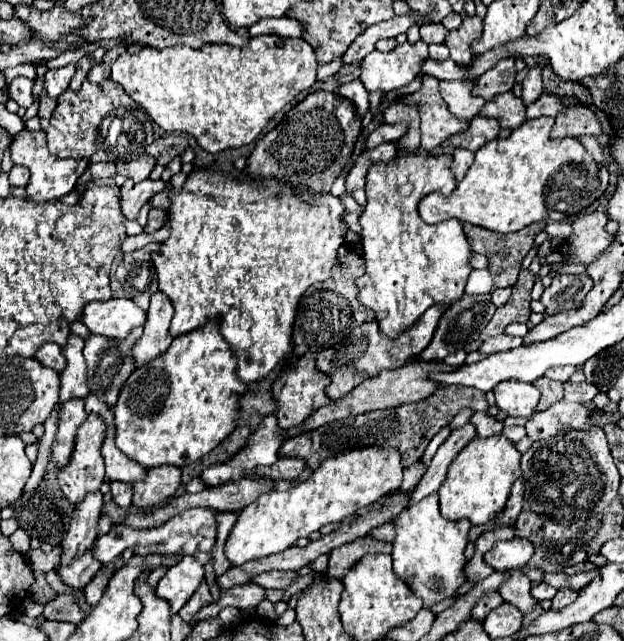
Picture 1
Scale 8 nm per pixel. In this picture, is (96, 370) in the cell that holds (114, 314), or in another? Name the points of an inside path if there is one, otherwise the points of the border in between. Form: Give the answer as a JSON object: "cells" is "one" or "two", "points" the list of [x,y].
{"cells":"two","points":[[92,334],[104,336],[104,338],[124,339],[127,338],[127,335],[130,334],[130,332],[134,330],[134,328],[144,325]]}

